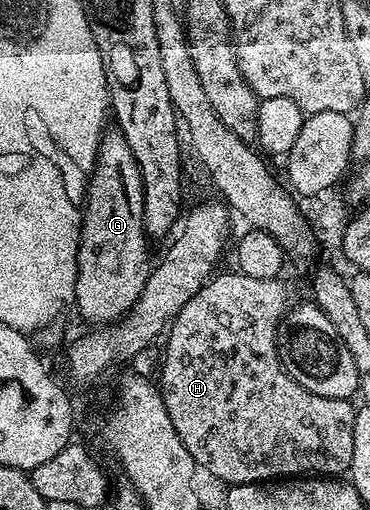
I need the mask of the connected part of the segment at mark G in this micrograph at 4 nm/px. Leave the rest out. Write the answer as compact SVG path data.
M110 128L105 131L98 145L98 155L94 161L94 171L90 173L90 181L86 183L86 197L84 205L81 207L82 212L82 231L78 237L78 271L76 272L76 288L74 289L73 305L78 306L78 314L86 322L91 322L91 327L105 328L111 324L117 323L134 307L140 292L144 292L144 284L148 280L152 269L152 258L146 251L148 239L146 229L144 228L144 184L140 180L140 168L136 164L136 156L132 156L132 148L128 148L128 140L124 140L121 130Z

